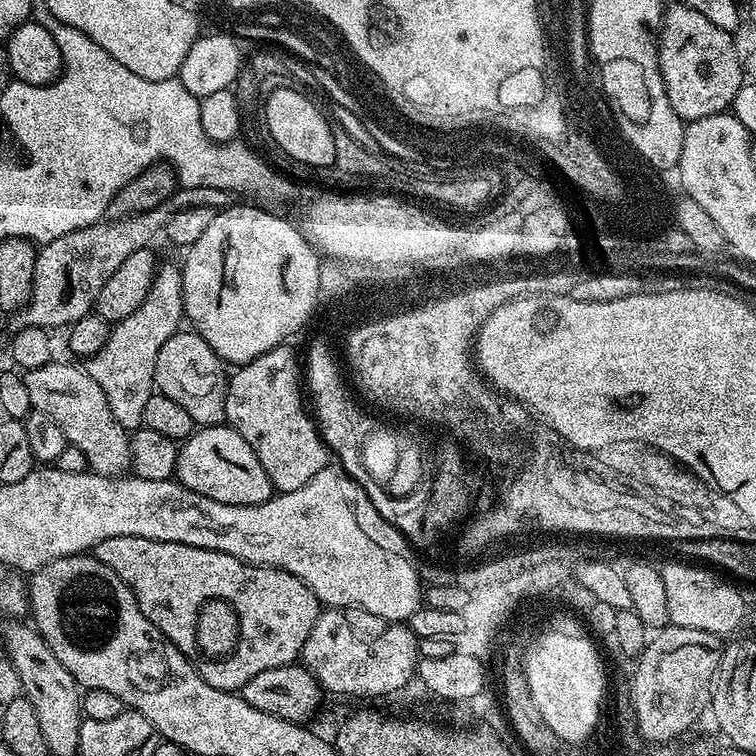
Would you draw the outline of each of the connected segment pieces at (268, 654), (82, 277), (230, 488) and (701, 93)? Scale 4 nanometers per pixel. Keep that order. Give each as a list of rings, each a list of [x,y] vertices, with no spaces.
[[[119,536],[106,538],[94,549],[97,560],[102,561],[134,594],[142,614],[180,652],[192,648],[192,616],[196,616],[196,604],[204,600],[204,596],[228,596],[236,608],[240,608],[240,648],[236,648],[236,656],[232,660],[224,660],[224,664],[262,664],[262,670],[274,670],[278,666],[294,664],[300,660],[302,646],[306,646],[306,638],[310,638],[310,630],[314,630],[314,622],[319,618],[322,605],[319,598],[294,574],[284,572],[281,568],[262,568],[258,564],[247,564],[230,554],[222,554],[214,550],[206,550],[198,546],[186,546],[178,542],[158,542],[150,538],[134,538]]]
[[[180,186],[169,193],[167,199],[154,210],[120,220],[103,220],[41,245],[36,254],[31,298],[23,308],[9,317],[11,331],[17,332],[24,328],[62,330],[71,327],[71,324],[93,311],[98,294],[102,292],[102,287],[109,281],[111,274],[118,270],[130,254],[147,247],[152,242],[150,240],[163,231],[170,214],[194,206],[210,206],[219,210],[229,207],[233,200],[232,192],[217,187]]]
[[[227,423],[200,426],[193,431],[187,440],[179,445],[180,453],[174,478],[182,486],[202,494],[206,498],[214,498],[214,502],[223,504],[261,504],[274,495],[274,489],[266,470],[262,470],[262,462],[258,462],[258,454],[250,450],[250,442],[238,434]]]
[[[682,2],[669,3],[658,33],[660,73],[670,98],[670,106],[687,122],[731,109],[734,94],[745,83],[741,53],[736,53],[733,33],[718,30],[703,14]]]

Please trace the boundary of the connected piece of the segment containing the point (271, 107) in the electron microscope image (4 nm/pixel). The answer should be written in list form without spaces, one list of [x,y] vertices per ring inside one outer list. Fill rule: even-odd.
[[[273,87],[265,102],[265,122],[268,134],[287,154],[289,161],[306,162],[306,166],[331,168],[338,160],[338,136],[332,133],[326,117],[320,113],[317,101],[306,97],[299,87]]]

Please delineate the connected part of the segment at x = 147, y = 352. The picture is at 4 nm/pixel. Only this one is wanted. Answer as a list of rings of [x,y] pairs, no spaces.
[[[161,263],[156,269],[150,294],[146,294],[146,302],[142,302],[130,318],[119,321],[106,346],[87,361],[87,372],[98,386],[102,386],[102,394],[106,394],[114,418],[125,430],[135,430],[143,425],[146,402],[150,402],[154,394],[154,362],[158,362],[158,350],[166,346],[166,338],[181,331],[185,315],[180,270],[179,263]]]

